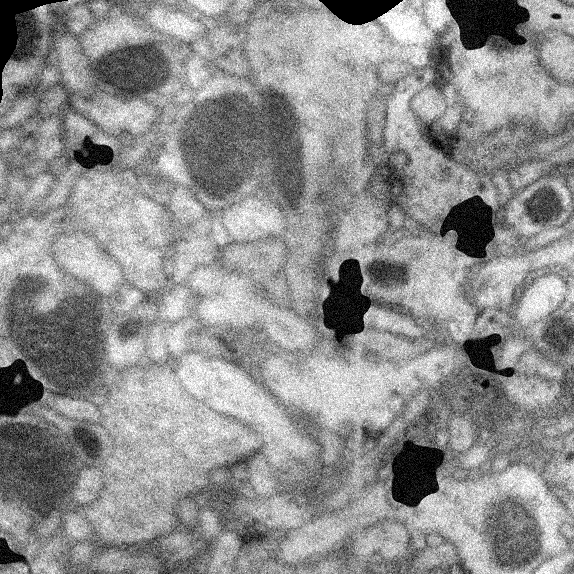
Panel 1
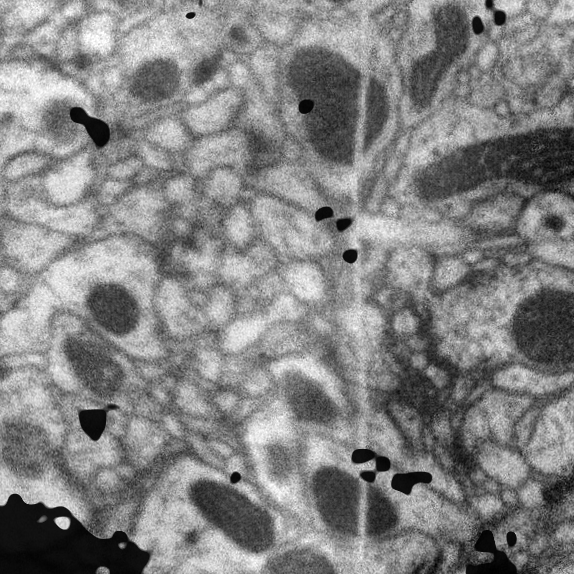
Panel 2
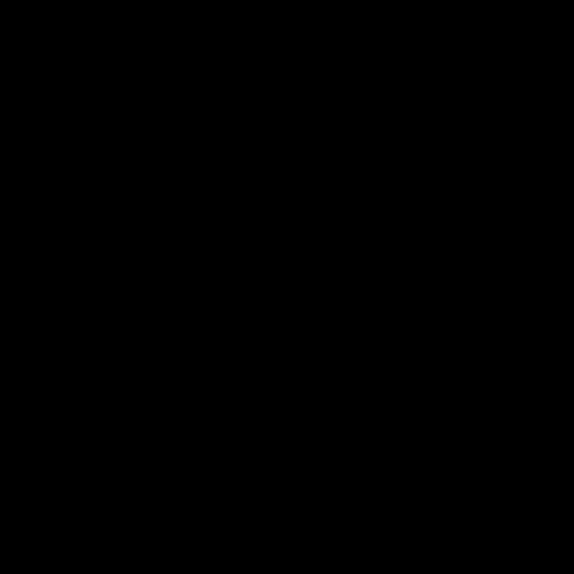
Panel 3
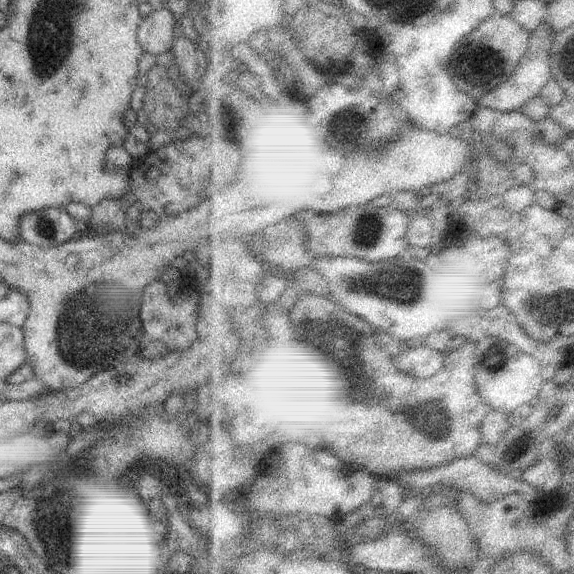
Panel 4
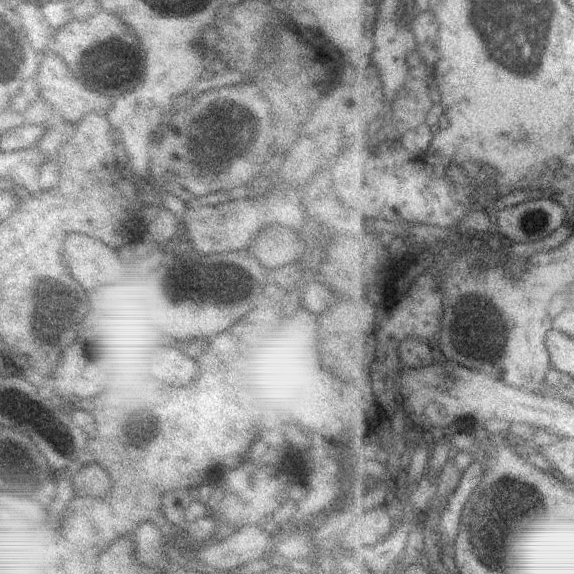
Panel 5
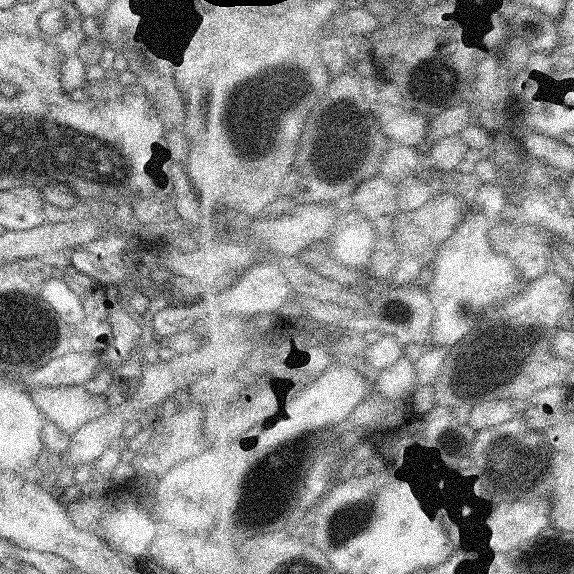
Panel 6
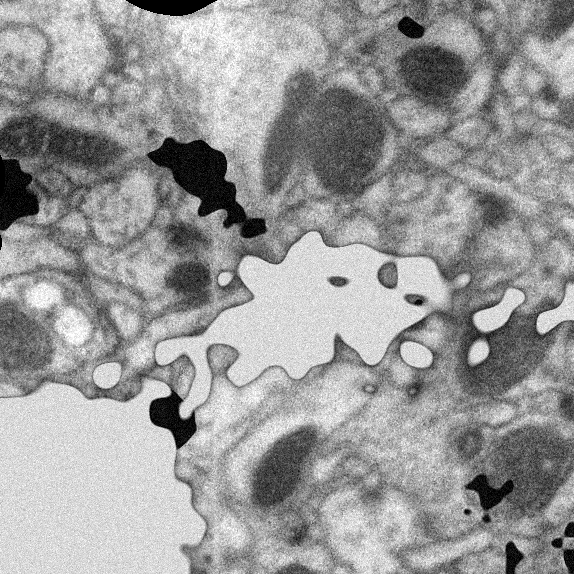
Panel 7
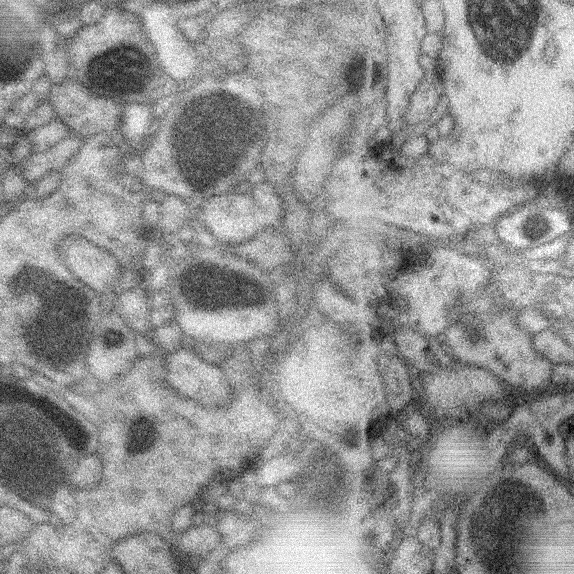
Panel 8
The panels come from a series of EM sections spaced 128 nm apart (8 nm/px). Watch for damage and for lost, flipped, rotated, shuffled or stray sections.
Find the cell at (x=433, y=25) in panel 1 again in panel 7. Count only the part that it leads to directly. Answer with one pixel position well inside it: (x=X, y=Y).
(x=112, y=1)

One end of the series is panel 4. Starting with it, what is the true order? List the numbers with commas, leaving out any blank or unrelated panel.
4, 5, 8, 1, 7, 6, 2

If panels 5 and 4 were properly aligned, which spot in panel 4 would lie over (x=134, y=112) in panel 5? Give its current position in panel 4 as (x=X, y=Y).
(x=439, y=112)

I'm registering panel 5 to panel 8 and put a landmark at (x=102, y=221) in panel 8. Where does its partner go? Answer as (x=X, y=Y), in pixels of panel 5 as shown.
(x=107, y=221)

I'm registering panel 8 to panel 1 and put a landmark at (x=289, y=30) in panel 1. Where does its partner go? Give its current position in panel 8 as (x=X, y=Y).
(x=291, y=25)

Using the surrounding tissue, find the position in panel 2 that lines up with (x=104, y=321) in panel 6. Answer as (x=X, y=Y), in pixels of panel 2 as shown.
(x=470, y=325)

